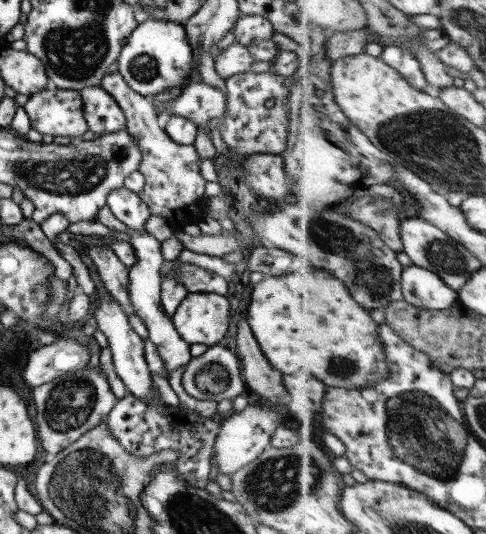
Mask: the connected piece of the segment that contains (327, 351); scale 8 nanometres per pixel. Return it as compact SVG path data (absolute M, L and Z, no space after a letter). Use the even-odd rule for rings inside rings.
M322 269L314 272L286 273L280 276L264 276L253 285L248 304L250 330L266 356L268 364L281 374L312 372L328 387L353 390L360 385L376 385L389 376L385 362L383 343L379 340L379 326L368 310L364 310L348 292L342 280L334 278Z

